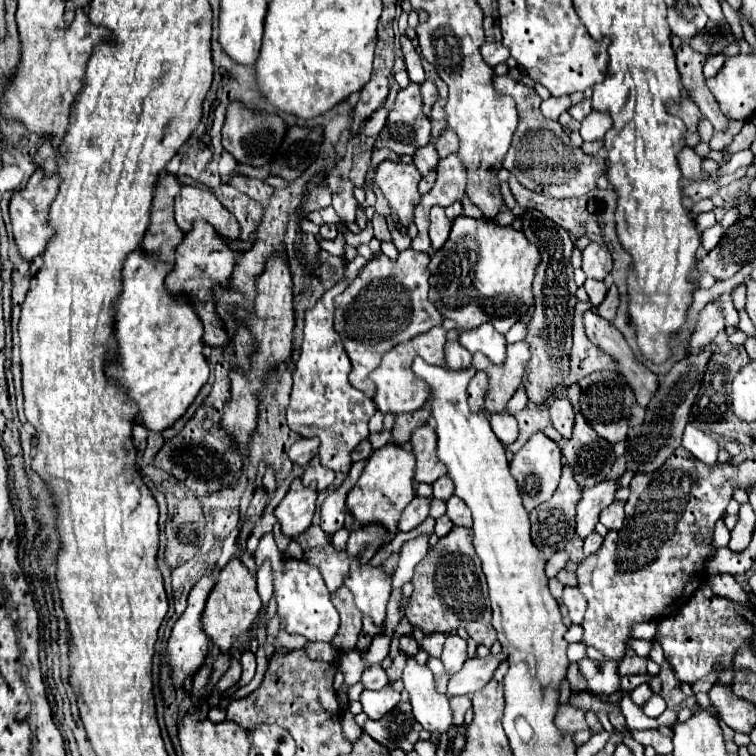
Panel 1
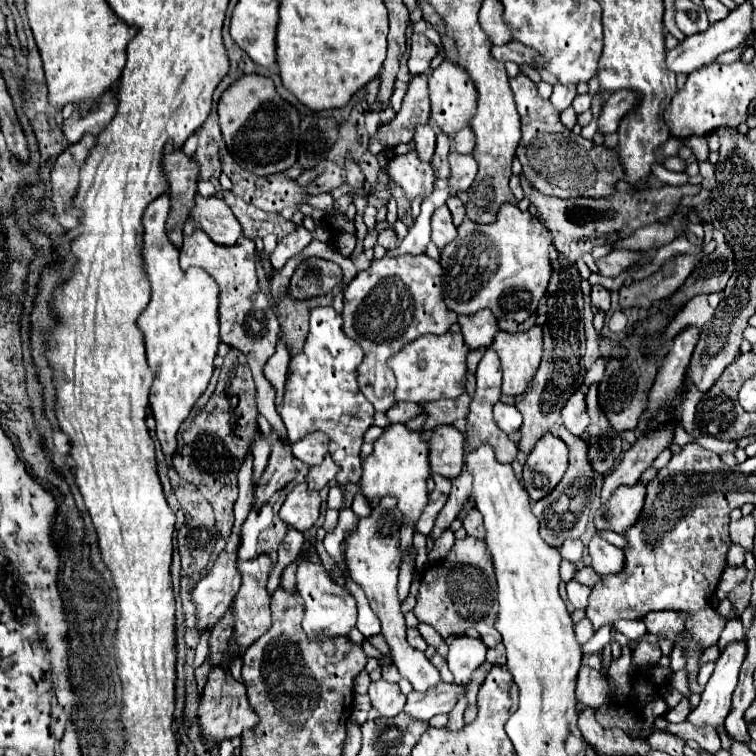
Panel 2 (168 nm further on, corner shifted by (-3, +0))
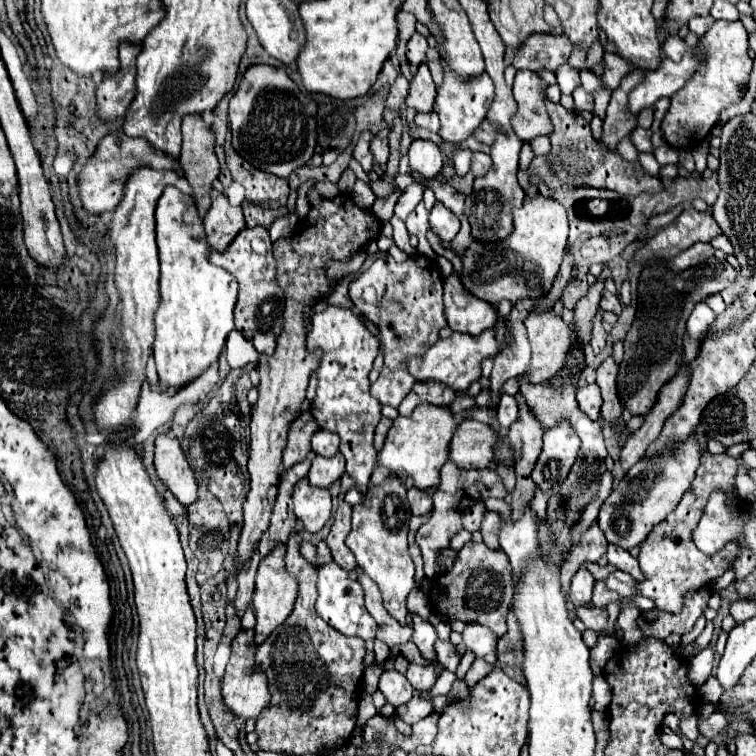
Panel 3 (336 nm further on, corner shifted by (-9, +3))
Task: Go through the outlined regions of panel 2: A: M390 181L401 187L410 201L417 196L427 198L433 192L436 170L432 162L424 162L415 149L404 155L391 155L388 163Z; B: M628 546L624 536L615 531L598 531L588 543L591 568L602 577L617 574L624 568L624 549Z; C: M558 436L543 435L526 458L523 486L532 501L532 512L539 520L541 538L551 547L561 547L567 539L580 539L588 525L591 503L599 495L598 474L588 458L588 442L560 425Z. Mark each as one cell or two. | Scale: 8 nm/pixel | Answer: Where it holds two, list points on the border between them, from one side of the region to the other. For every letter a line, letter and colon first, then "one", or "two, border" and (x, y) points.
A: one
B: two, border (596, 534), (610, 542), (623, 550)
C: two, border (557, 436), (567, 447), (566, 471), (546, 495), (532, 502)

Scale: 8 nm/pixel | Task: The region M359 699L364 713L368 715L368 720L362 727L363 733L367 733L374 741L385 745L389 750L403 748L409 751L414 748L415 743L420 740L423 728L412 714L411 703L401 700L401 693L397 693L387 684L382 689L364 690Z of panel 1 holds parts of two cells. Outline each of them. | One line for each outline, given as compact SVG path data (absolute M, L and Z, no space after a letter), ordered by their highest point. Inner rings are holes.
M387 684L382 689L364 690L359 699L368 718L380 720L401 701L401 693L397 693Z
M401 700L382 719L368 718L362 729L363 733L367 733L374 741L385 745L389 750L403 748L409 751L420 740L423 728L412 714L411 703Z

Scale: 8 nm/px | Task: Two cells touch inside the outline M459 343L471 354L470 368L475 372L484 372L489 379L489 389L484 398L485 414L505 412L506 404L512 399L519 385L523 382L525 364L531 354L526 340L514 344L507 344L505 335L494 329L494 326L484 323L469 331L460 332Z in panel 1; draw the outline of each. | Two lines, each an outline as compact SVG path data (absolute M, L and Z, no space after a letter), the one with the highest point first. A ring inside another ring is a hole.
M484 323L469 331L460 332L459 343L471 354L481 353L493 365L504 363L507 341L504 334L494 329L494 326Z
M526 340L507 344L506 347L503 364L493 365L481 353L473 354L471 359L470 368L475 372L484 372L489 379L489 389L483 404L483 412L487 415L506 411L506 404L523 382L525 364L531 357Z

